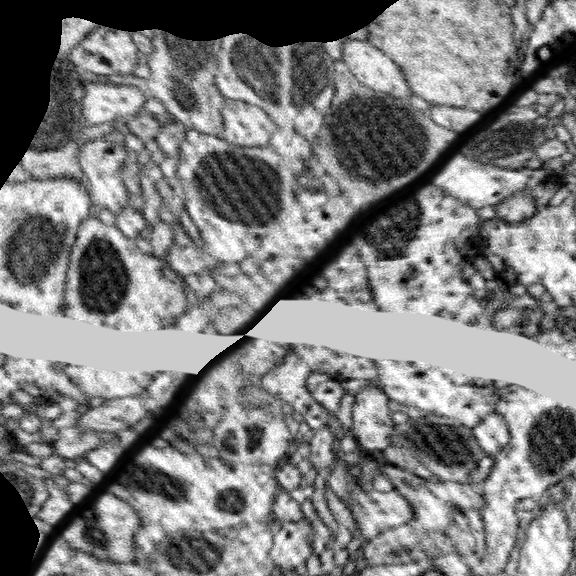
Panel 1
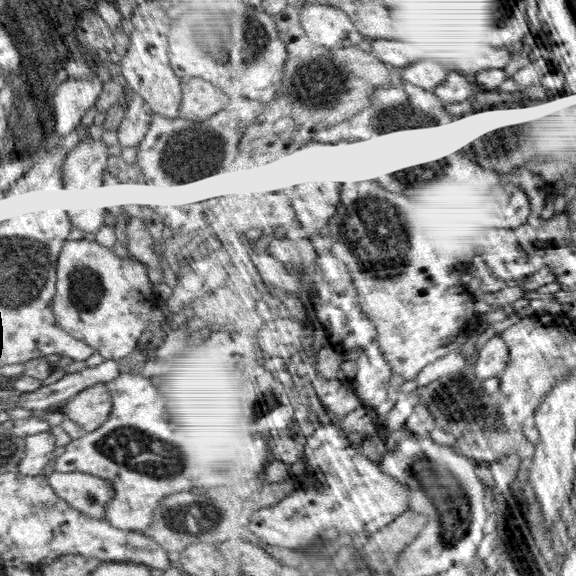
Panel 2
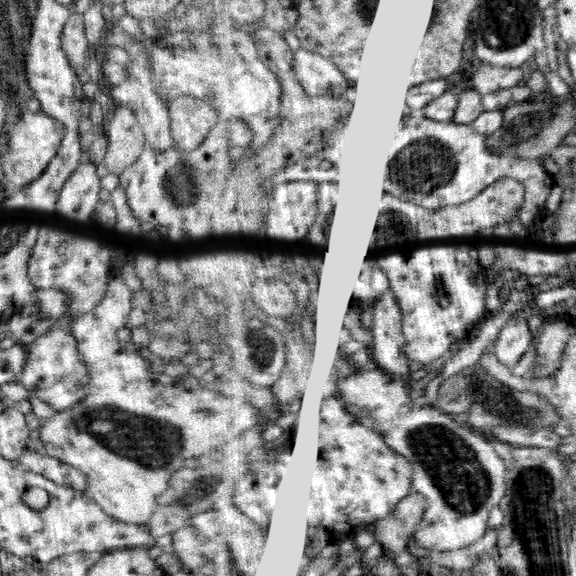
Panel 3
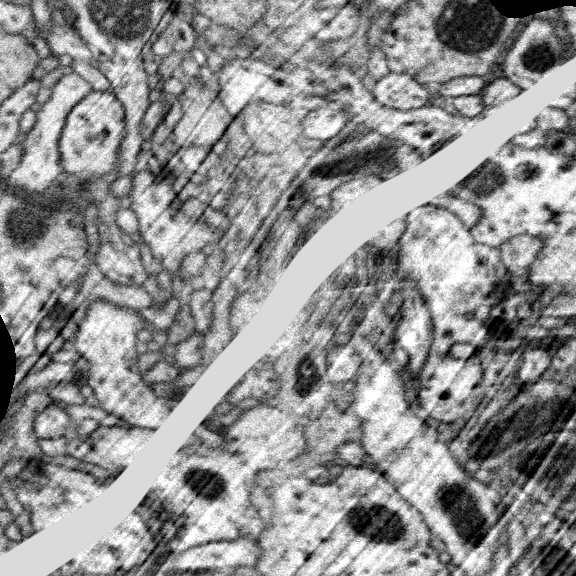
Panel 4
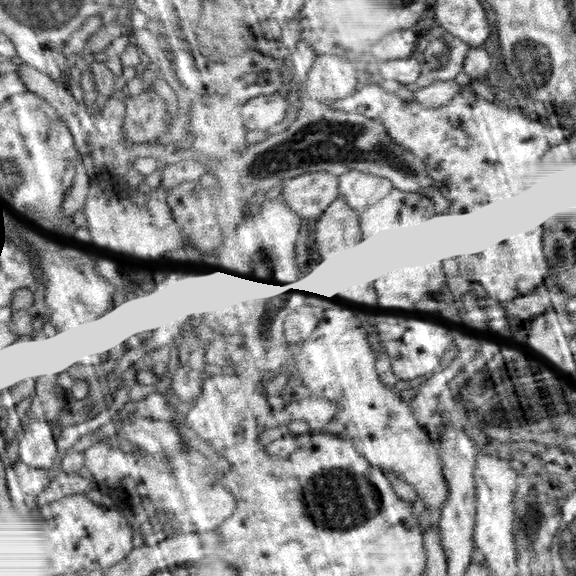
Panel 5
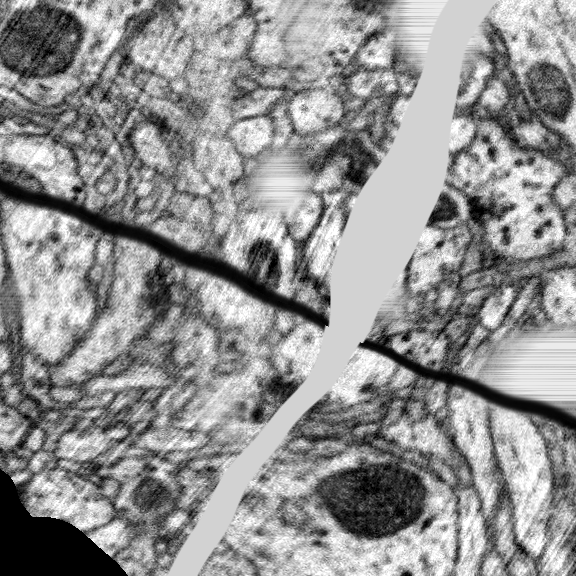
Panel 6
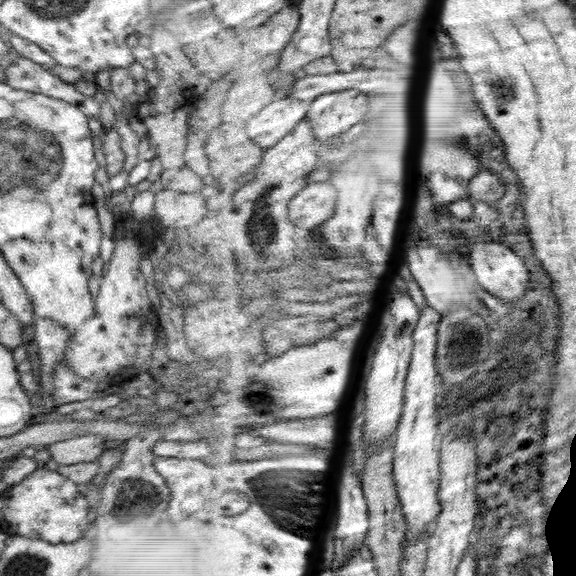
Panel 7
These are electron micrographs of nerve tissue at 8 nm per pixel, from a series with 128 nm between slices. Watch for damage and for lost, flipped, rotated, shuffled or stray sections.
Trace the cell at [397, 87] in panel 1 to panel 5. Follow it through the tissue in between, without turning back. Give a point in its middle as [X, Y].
[334, 78]

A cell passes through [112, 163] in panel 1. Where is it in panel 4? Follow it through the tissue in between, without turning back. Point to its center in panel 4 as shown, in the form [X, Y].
[167, 232]

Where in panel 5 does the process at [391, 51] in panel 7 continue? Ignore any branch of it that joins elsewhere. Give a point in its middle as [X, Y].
[402, 43]

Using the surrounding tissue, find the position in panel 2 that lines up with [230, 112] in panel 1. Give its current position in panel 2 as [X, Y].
[185, 85]

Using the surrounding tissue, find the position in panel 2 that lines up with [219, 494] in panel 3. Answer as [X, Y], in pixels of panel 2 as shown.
[227, 521]

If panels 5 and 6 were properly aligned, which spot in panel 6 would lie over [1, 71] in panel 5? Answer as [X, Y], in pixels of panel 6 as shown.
[1, 116]

